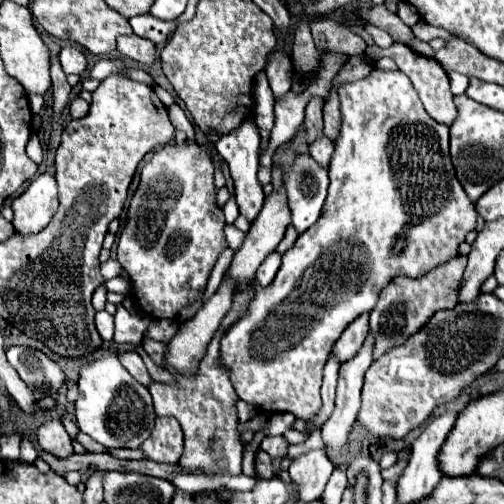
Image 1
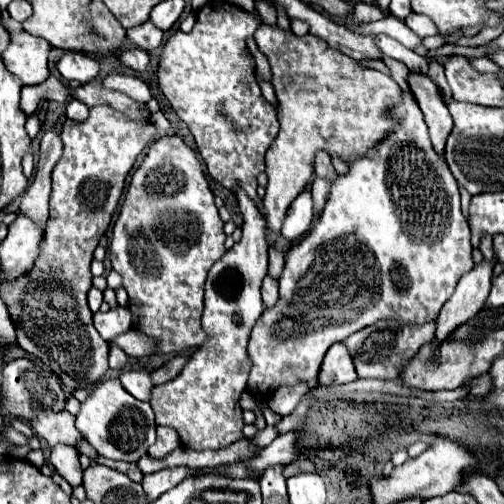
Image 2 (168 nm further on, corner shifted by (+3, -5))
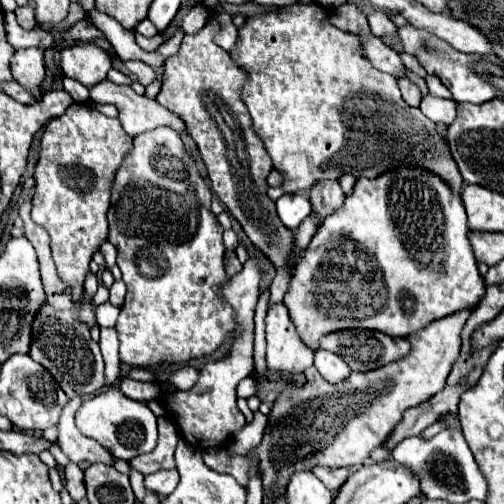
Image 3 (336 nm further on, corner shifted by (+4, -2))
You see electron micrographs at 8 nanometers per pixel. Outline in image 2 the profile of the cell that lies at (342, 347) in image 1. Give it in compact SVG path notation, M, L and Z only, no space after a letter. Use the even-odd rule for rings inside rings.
M335 343L329 347L323 363L321 363L321 371L319 371L319 385L331 387L331 385L345 385L357 379L351 355L347 353L345 345Z

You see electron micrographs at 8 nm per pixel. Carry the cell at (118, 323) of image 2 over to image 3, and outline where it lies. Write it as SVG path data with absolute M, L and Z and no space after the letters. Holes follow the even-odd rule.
M110 302L100 304L100 306L96 308L96 322L98 322L98 326L100 326L100 328L112 328L112 326L116 324L118 312L120 312L120 310L118 310L116 306L112 306Z

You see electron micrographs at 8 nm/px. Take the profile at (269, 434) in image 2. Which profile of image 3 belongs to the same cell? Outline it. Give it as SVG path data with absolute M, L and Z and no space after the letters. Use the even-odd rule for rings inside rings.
M158 470L154 474L148 474L144 478L144 486L148 490L152 490L156 496L168 496L171 494L178 484L177 470Z

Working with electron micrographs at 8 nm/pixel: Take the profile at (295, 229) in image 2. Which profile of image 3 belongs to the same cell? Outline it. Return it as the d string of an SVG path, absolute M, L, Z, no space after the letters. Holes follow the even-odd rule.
M292 194L292 196L280 196L276 200L276 210L282 224L288 230L296 230L300 222L310 214L312 206L310 206L310 200L304 198L302 194Z

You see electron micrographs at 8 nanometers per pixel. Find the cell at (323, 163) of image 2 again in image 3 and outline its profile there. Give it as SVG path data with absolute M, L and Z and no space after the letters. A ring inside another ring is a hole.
M322 180L310 188L310 202L322 222L328 212L336 210L336 206L344 202L344 192L336 180Z

